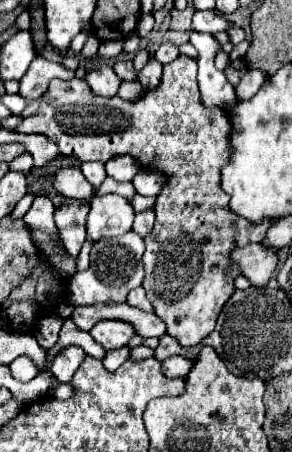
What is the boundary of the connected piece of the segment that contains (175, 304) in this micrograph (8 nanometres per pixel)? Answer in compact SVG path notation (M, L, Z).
M178 56L174 62L164 66L160 86L148 90L136 102L126 102L118 96L112 98L96 96L92 94L88 84L78 78L72 80L54 78L52 86L48 86L44 94L40 110L34 116L24 118L16 126L18 132L46 134L50 140L58 144L62 154L76 156L82 162L86 160L108 162L114 156L128 154L136 158L144 168L160 170L160 174L166 176L166 184L154 202L154 214L156 214L154 228L144 238L146 252L142 262L146 268L146 276L142 286L156 310L156 316L166 322L168 334L174 336L186 348L196 346L214 330L220 310L236 292L234 280L242 272L240 266L230 258L230 254L236 248L244 248L252 242L262 242L266 230L274 224L272 218L264 218L262 222L254 224L230 210L228 196L220 188L220 170L224 164L228 164L232 154L232 146L230 146L232 124L226 110L218 106L208 108L202 102L196 74L198 74L198 62L190 56Z

